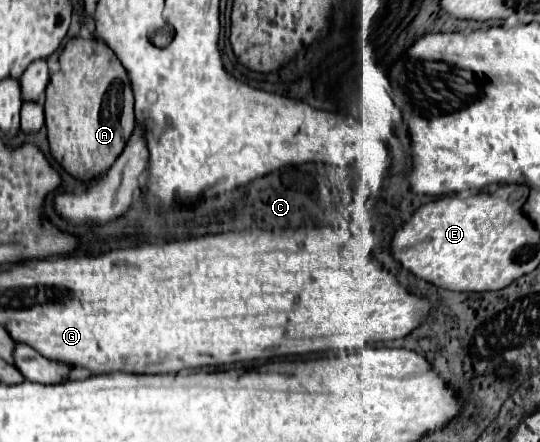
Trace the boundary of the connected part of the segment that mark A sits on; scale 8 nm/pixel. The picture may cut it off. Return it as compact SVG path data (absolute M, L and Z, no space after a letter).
M91 38L69 40L59 56L59 72L51 74L45 96L45 128L51 156L63 170L79 180L101 178L125 150L133 134L133 94L125 68L117 56L101 42Z

